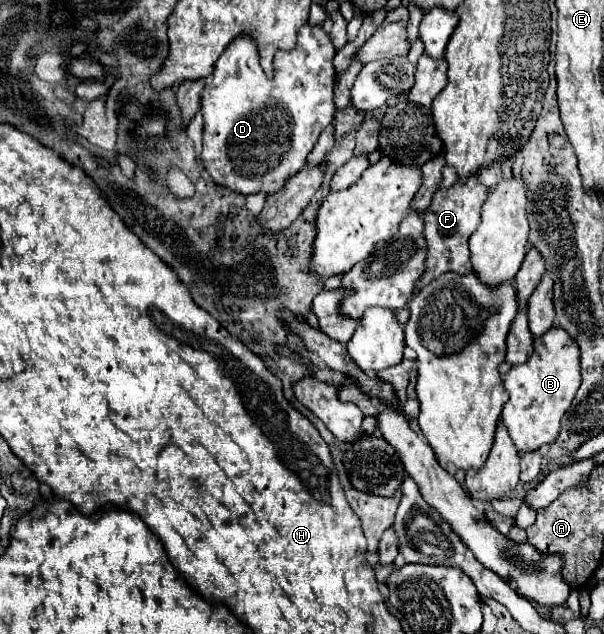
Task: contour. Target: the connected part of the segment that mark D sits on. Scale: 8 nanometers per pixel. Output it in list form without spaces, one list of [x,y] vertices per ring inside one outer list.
[[[305,24],[297,34],[297,46],[289,52],[281,50],[273,58],[273,78],[267,78],[257,56],[257,44],[249,34],[237,36],[215,62],[215,72],[207,78],[201,94],[203,112],[203,152],[201,162],[215,184],[227,186],[239,194],[273,194],[285,186],[285,180],[297,174],[313,150],[319,134],[331,124],[335,114],[333,68],[335,48],[331,36],[321,26]]]

